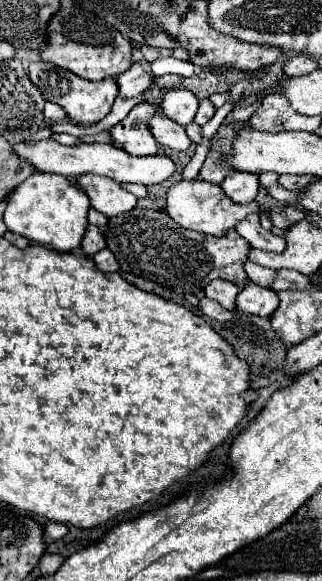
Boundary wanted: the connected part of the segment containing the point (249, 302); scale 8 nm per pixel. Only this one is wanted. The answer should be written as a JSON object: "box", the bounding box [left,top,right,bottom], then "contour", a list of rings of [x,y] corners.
{"box":[237,283,279,317],"contour":[[[255,283],[243,287],[241,293],[237,295],[237,309],[243,313],[269,317],[277,309],[277,305],[279,305],[277,293],[273,289],[263,289]]]}

